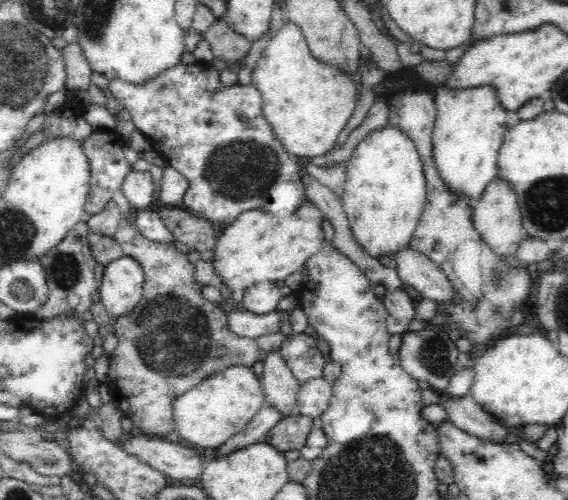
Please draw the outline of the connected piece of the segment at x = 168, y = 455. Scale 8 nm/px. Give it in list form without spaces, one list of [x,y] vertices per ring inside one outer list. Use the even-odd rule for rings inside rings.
[[[126,434],[121,446],[129,455],[137,457],[139,461],[165,474],[172,484],[195,484],[204,468],[204,455],[199,449],[188,448],[176,441],[166,440],[165,437]]]

